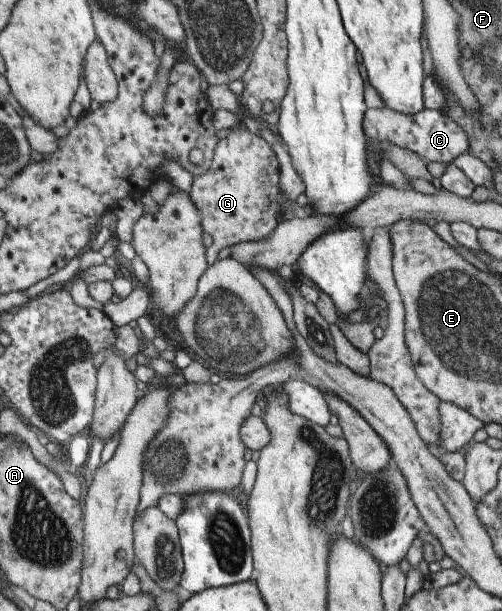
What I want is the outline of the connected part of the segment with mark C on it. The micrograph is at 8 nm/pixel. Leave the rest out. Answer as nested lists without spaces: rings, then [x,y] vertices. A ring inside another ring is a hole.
[[[385,107],[367,109],[364,118],[365,136],[390,141],[403,149],[419,154],[426,162],[452,163],[459,155],[467,153],[470,142],[467,133],[445,113],[423,109],[414,115],[401,114]]]

